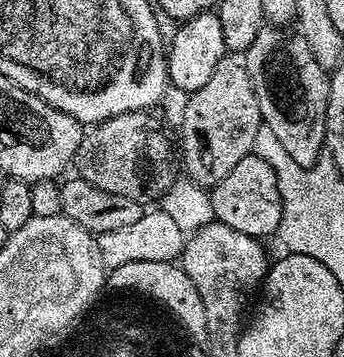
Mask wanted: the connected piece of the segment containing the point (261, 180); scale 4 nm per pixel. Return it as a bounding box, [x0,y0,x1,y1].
[209,155,283,239]

